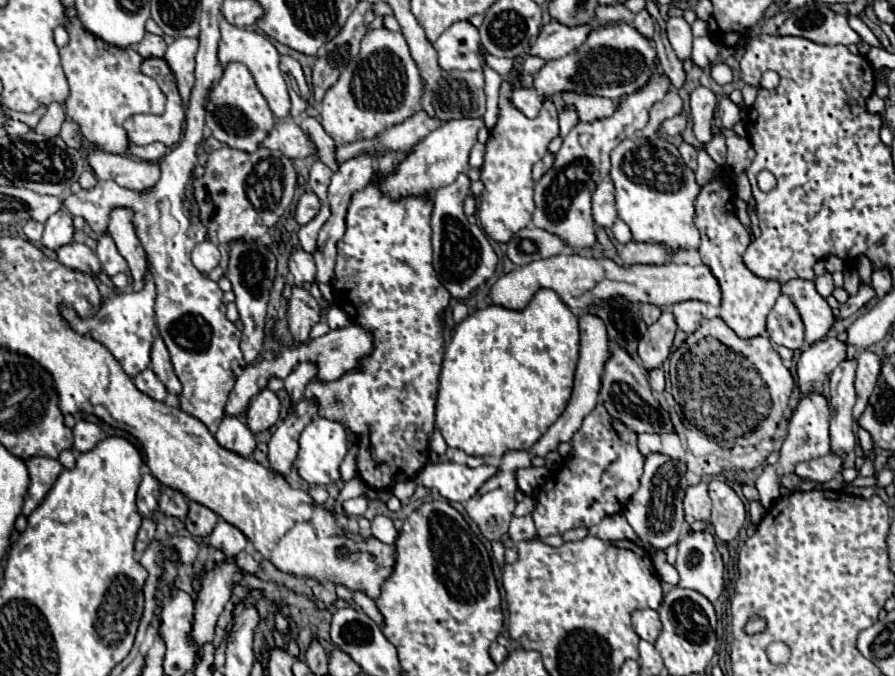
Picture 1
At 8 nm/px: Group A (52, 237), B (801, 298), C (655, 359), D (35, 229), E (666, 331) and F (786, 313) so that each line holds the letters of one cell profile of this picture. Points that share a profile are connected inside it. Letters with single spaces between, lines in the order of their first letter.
A
B
C E
D
F

